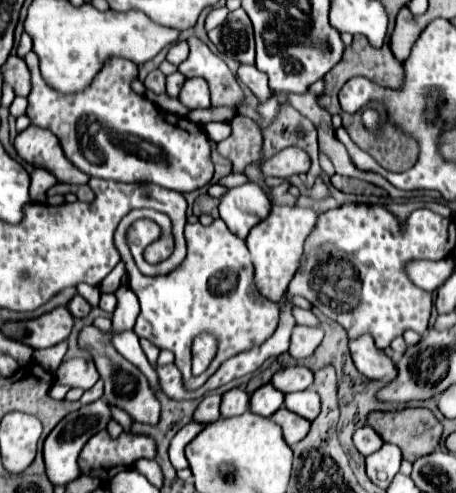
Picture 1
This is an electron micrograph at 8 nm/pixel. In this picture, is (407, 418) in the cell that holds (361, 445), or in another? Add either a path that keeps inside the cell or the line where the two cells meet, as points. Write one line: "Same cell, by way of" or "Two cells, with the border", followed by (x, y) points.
Two cells, with the border (367, 424), (370, 427), (372, 427), (372, 429), (374, 429), (374, 431), (378, 433), (380, 437), (382, 437), (382, 441), (385, 441), (385, 443)

